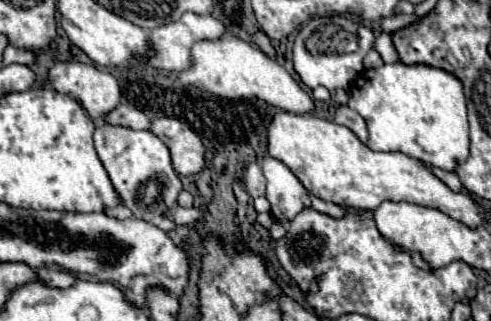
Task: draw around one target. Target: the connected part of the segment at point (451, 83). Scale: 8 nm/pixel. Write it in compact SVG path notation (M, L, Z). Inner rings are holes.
M382 65L378 69L362 71L350 89L350 109L356 109L368 127L368 147L372 151L402 151L428 167L454 171L468 157L468 119L462 83L444 69L430 65Z

